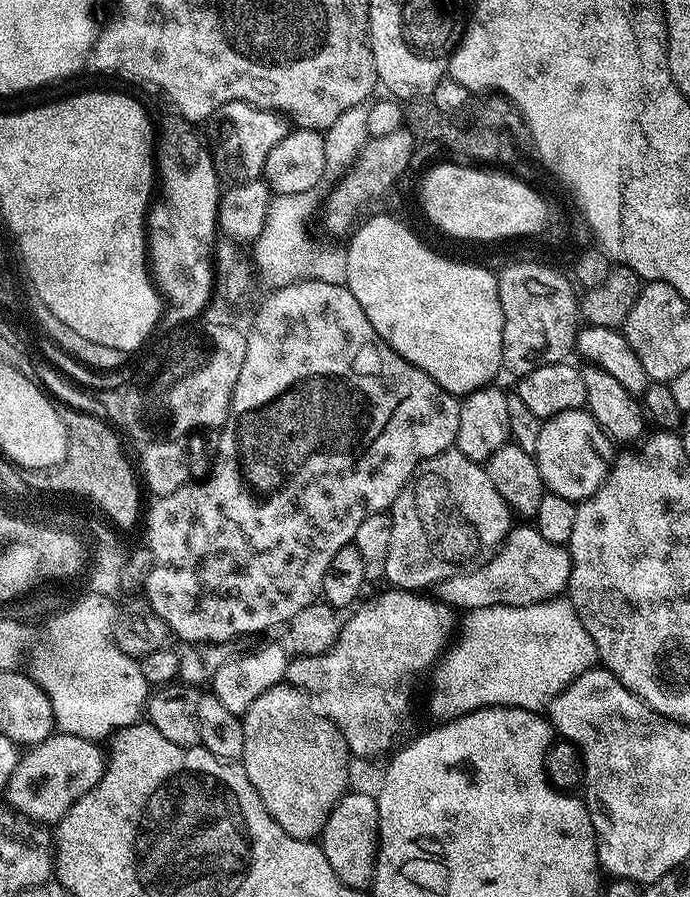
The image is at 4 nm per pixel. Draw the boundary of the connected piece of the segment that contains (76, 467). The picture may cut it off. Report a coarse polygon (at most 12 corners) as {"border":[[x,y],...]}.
{"border":[[72,416],[58,491],[91,493],[123,530],[142,488],[107,419]]}

